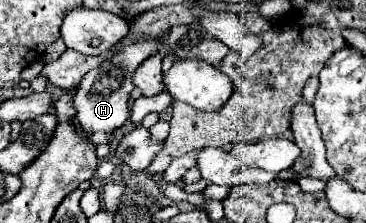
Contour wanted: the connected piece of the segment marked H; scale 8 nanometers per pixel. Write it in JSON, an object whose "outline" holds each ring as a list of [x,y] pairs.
{"outline":[[[160,39],[134,41],[126,47],[122,47],[120,51],[116,51],[110,59],[106,59],[106,63],[100,63],[100,67],[94,67],[92,71],[88,71],[84,75],[84,79],[80,81],[80,85],[76,89],[76,95],[74,95],[74,105],[76,105],[76,111],[78,111],[76,121],[82,125],[82,129],[114,133],[118,127],[124,125],[124,121],[130,117],[128,97],[134,89],[132,75],[140,67],[142,61],[156,55],[160,49],[162,49]]]}

